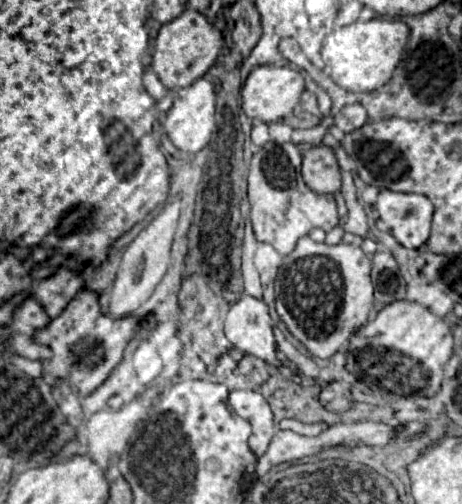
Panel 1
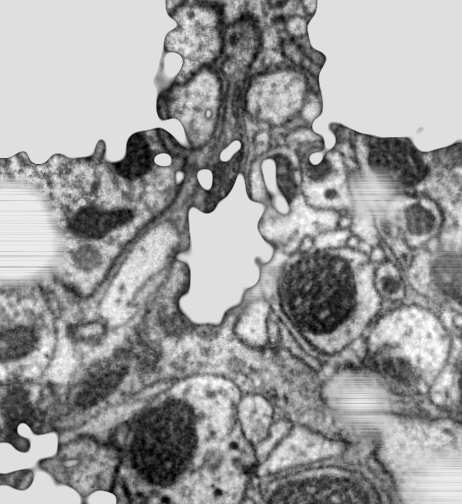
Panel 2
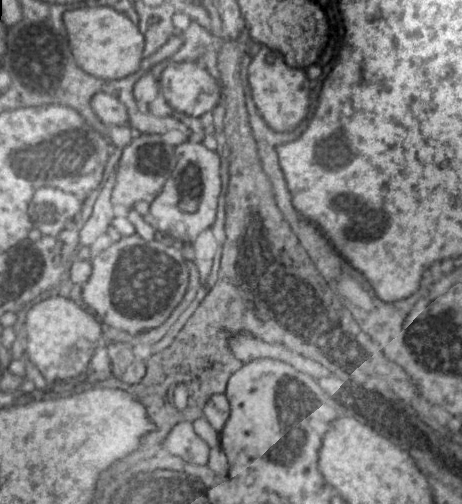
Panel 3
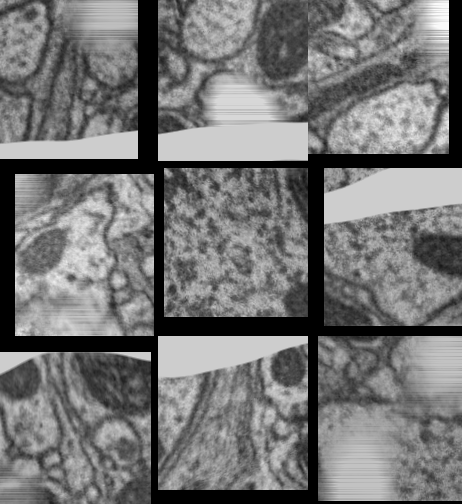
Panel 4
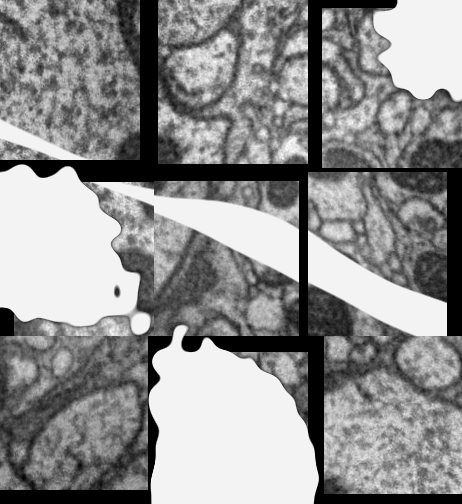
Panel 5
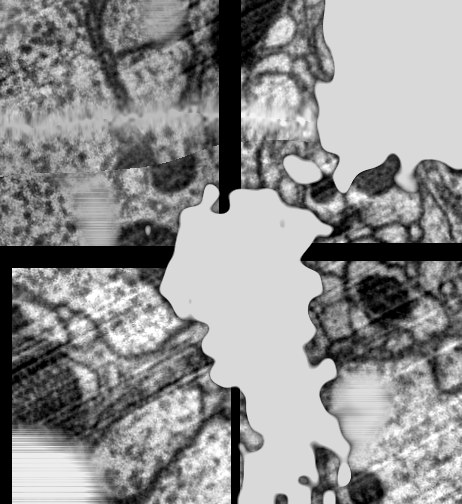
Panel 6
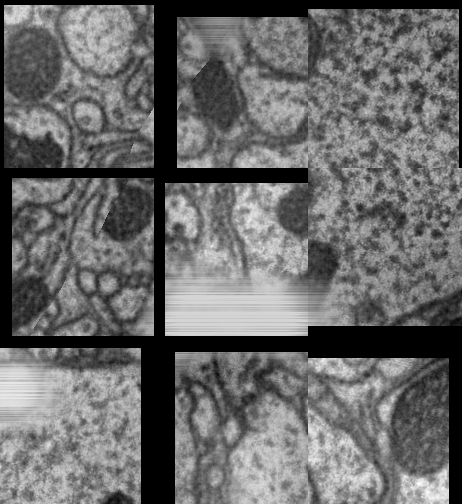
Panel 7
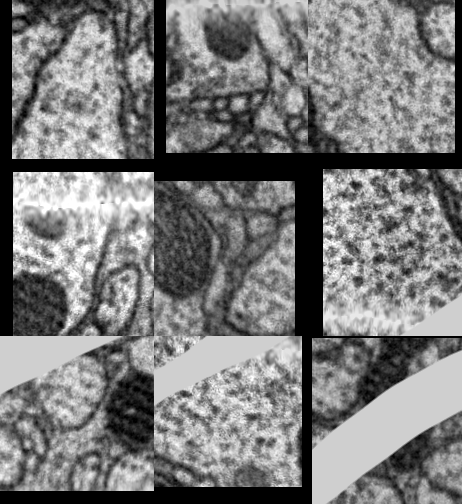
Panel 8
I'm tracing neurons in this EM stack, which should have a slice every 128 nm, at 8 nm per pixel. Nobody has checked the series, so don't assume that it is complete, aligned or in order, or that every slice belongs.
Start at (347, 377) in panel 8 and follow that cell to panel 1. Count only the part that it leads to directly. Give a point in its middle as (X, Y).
(191, 122)

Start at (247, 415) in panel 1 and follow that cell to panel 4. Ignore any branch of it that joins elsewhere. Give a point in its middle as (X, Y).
(120, 279)

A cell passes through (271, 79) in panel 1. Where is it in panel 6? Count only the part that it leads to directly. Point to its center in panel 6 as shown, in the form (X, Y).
(272, 99)

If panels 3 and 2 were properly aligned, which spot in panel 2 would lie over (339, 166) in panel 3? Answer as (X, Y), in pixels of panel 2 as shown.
(133, 176)

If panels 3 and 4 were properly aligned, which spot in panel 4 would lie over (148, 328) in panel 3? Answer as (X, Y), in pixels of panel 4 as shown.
(335, 348)

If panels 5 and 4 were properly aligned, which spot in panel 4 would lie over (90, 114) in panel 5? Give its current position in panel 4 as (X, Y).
(263, 264)

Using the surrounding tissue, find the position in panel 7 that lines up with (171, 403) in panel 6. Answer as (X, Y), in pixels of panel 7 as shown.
(308, 425)

